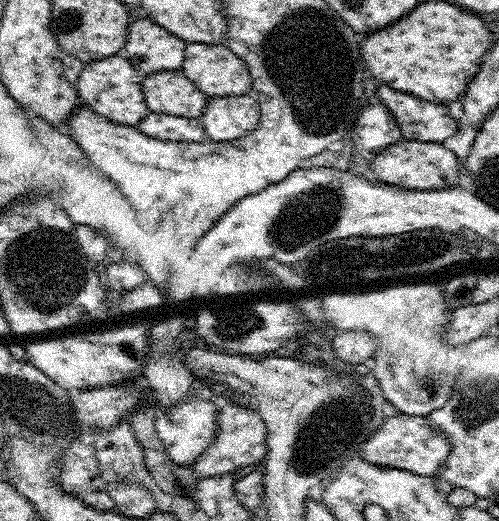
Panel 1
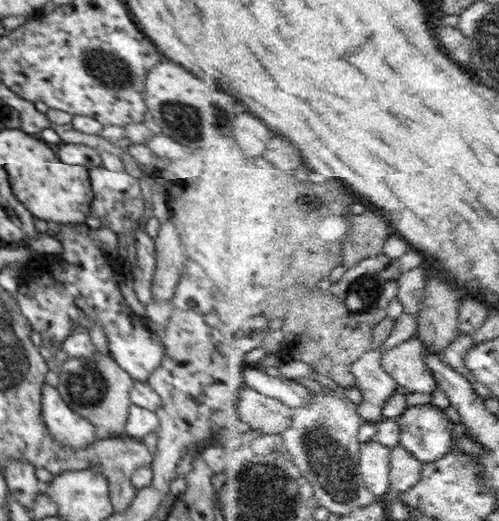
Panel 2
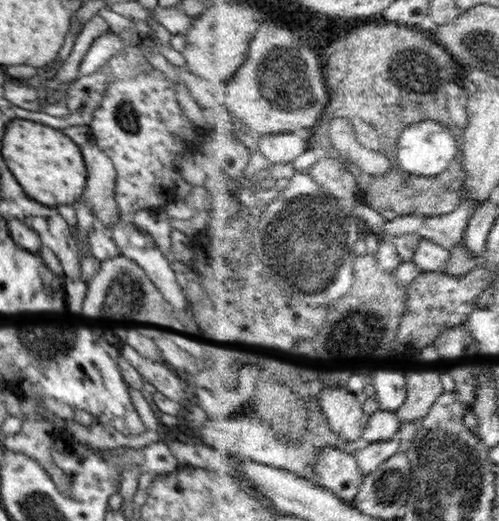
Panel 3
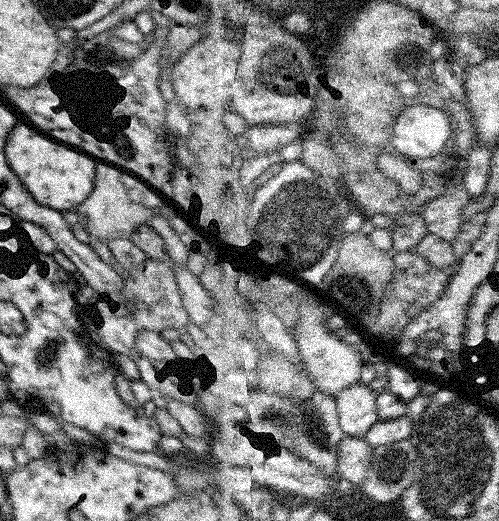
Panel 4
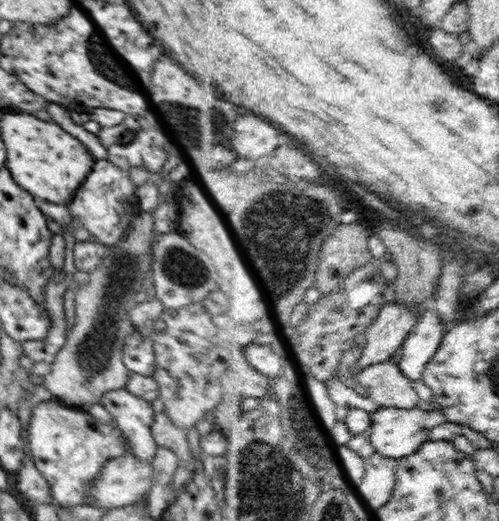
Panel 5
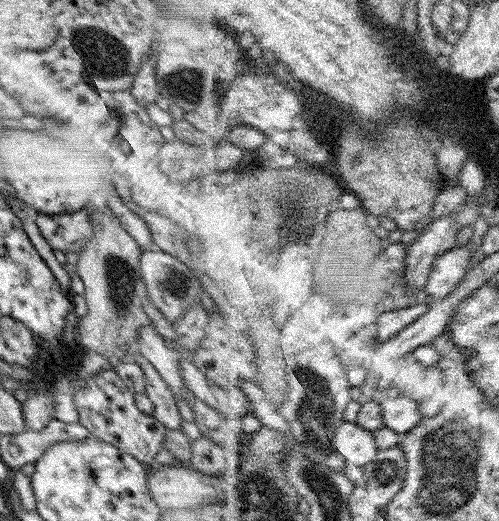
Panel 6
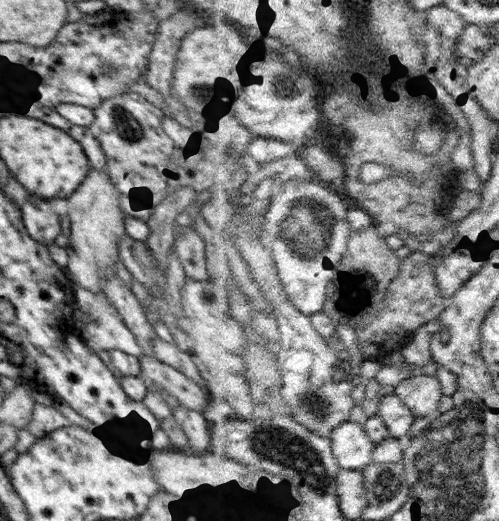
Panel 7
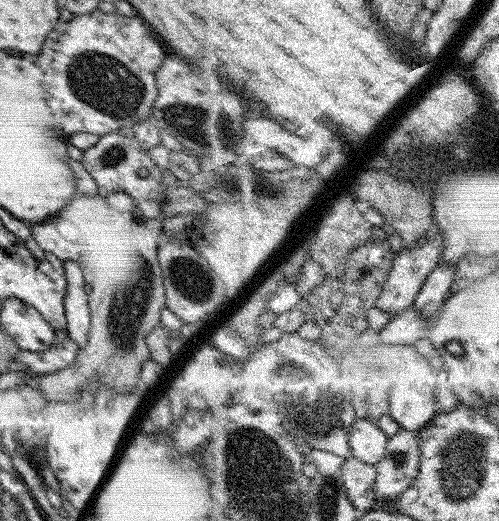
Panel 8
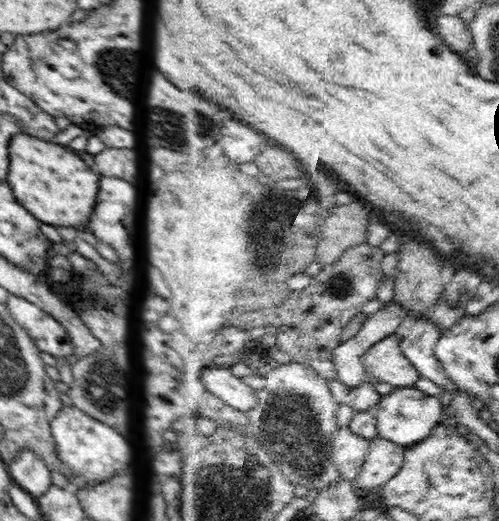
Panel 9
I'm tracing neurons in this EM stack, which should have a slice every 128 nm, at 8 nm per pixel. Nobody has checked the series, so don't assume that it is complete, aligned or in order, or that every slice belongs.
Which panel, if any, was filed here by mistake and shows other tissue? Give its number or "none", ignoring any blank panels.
1

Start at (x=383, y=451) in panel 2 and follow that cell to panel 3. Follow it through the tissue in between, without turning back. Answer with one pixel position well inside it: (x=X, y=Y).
(x=347, y=415)

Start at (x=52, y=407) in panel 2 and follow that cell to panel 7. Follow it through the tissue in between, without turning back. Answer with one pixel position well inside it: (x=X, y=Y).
(x=71, y=481)

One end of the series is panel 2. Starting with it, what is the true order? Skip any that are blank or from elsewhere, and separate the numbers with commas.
2, 9, 5, 8, 6, 7, 4, 3

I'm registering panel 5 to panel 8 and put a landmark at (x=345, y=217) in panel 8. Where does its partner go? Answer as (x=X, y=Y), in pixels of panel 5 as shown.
(x=354, y=250)

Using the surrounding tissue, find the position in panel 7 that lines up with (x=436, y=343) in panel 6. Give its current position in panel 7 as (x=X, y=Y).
(x=447, y=358)

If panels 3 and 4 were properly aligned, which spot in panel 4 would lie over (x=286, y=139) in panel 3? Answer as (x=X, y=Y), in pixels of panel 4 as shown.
(x=281, y=121)

